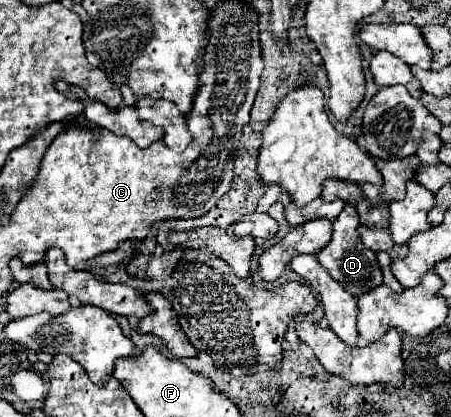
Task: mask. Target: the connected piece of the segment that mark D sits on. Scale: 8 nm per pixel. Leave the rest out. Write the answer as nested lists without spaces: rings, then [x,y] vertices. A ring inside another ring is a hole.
[[[347,204],[347,210],[343,210],[343,214],[339,216],[339,222],[333,222],[333,238],[331,238],[327,250],[321,250],[317,254],[317,260],[329,272],[329,276],[333,280],[337,280],[355,298],[359,298],[361,294],[365,294],[365,292],[373,290],[375,286],[383,284],[383,274],[381,274],[379,262],[375,262],[375,254],[371,254],[371,250],[367,250],[359,242],[357,228],[359,228],[357,210]]]

